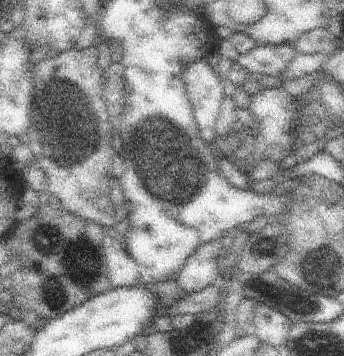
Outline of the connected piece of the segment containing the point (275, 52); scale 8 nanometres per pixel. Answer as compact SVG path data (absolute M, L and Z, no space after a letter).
M256 46L248 54L238 54L236 64L246 68L250 74L268 74L276 78L284 78L284 72L292 58L296 56L294 46Z

